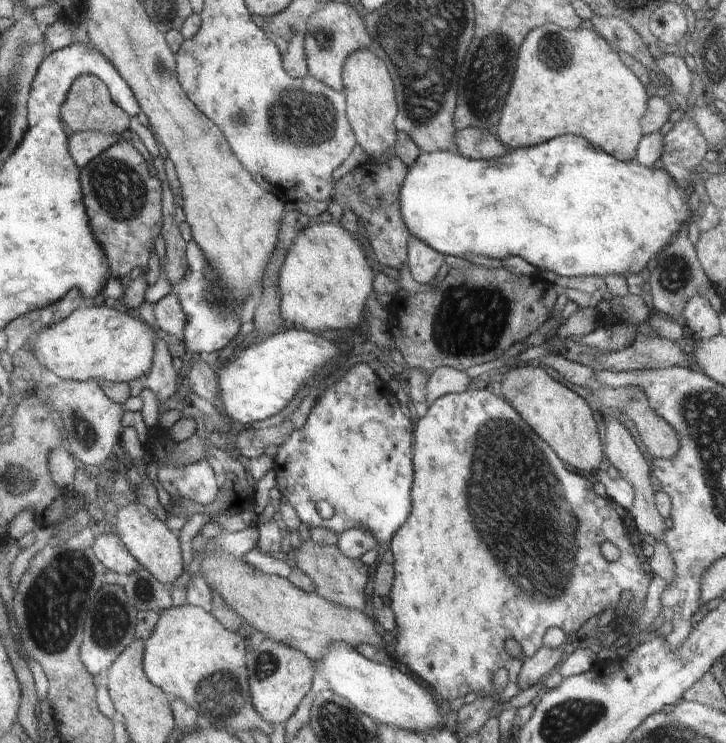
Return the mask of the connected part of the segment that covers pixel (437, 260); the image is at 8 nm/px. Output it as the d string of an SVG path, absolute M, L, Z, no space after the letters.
M409 238L407 266L418 284L431 284L439 278L440 266L445 266L446 256L428 246L422 238Z

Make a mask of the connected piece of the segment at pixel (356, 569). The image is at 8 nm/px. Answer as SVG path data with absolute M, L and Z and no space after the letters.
M308 539L295 550L297 567L307 574L316 586L316 593L326 600L349 608L364 612L364 588L368 582L368 568L362 564L360 558L346 558L338 546L322 546L314 540Z

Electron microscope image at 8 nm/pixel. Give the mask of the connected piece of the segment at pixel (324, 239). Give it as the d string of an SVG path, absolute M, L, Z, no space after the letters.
M320 219L302 228L280 270L280 314L310 330L352 329L362 318L366 298L372 294L372 270L362 248L342 225Z

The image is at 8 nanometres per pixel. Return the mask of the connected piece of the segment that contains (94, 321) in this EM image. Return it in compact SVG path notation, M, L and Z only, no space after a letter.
M82 307L32 336L29 349L60 378L75 381L106 379L130 382L146 376L152 366L155 327L119 307Z

